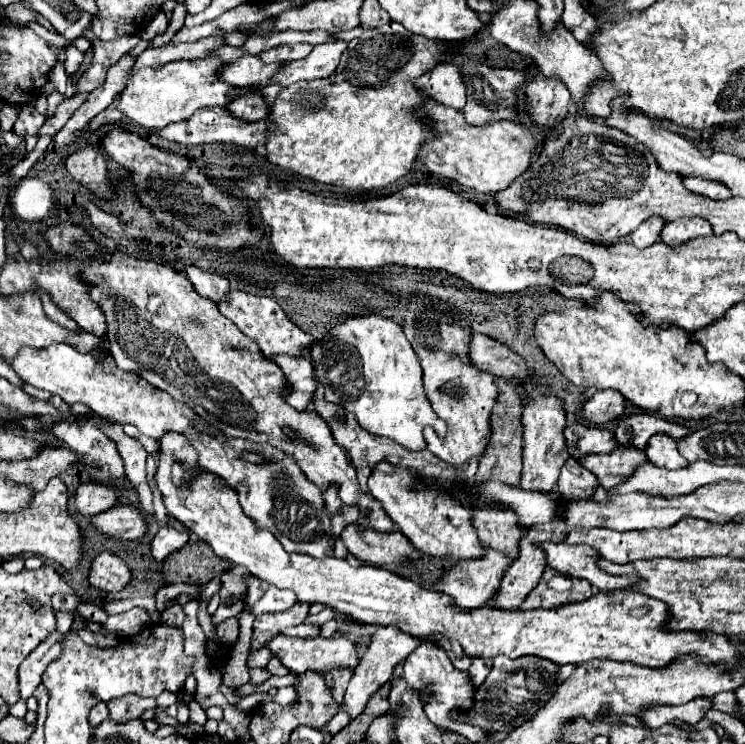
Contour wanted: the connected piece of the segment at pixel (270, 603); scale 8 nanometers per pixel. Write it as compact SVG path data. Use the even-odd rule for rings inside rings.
M270 586L266 590L266 594L262 596L262 600L258 604L254 604L252 612L256 616L264 614L264 612L286 612L296 604L296 596L290 590L280 590L276 586Z

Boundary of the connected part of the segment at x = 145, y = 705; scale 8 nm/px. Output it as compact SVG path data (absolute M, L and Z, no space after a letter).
M126 694L126 698L114 698L108 702L110 718L116 722L126 722L138 718L144 710L156 708L156 698L138 698L138 694Z

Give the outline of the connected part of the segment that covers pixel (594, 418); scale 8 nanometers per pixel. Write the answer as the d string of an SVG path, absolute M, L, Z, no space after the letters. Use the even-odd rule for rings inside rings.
M602 390L594 392L594 396L586 400L582 416L588 422L600 426L620 418L624 412L626 412L626 400L622 398L622 394L614 394L614 390Z

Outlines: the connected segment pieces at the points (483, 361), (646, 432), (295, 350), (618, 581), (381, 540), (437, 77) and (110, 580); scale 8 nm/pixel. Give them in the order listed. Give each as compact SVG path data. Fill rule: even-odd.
M470 334L470 346L468 346L468 356L478 370L492 372L494 376L516 376L524 382L524 376L528 374L528 366L524 360L512 352L508 346L502 342L488 338L484 334Z
M634 414L624 418L616 430L614 430L614 440L618 442L618 446L626 448L626 446L634 446L638 450L646 448L646 442L650 440L650 436L664 432L670 434L672 438L682 438L688 434L686 428L674 424L674 422L666 422L664 418L652 416L652 414Z
M230 290L226 302L218 302L218 310L226 318L230 318L246 336L250 336L260 346L266 358L272 358L274 354L294 354L294 358L304 358L310 354L310 342L314 342L314 338L300 330L296 324L292 324L284 310L278 306L278 302L272 298Z
M544 542L542 548L546 550L546 562L554 570L562 574L570 574L572 578L586 578L602 592L612 592L616 588L630 588L634 584L634 576L610 576L596 566L598 552L590 546L570 546L566 542L552 544Z
M352 522L342 530L340 538L350 554L372 566L398 564L402 560L416 560L420 556L400 530L392 534L376 534L370 528L358 530L358 526Z
M450 58L442 60L432 72L418 78L416 84L440 104L462 110L462 106L466 106L466 86L462 82L462 72L454 62L456 60Z
M104 550L92 560L88 580L98 590L118 592L130 582L130 570L120 556Z

